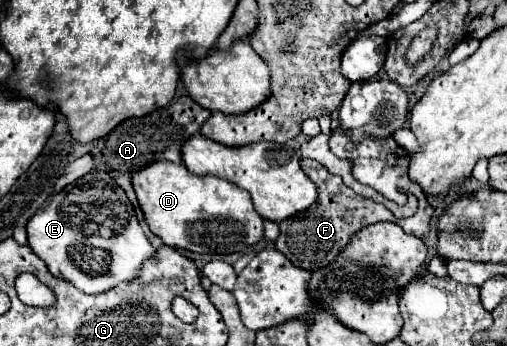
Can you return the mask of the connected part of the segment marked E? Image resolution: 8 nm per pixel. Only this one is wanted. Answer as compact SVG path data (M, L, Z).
M91 171L57 193L43 211L29 219L27 237L33 253L47 263L55 277L87 295L139 279L141 265L157 251L143 233L125 191L105 171Z

